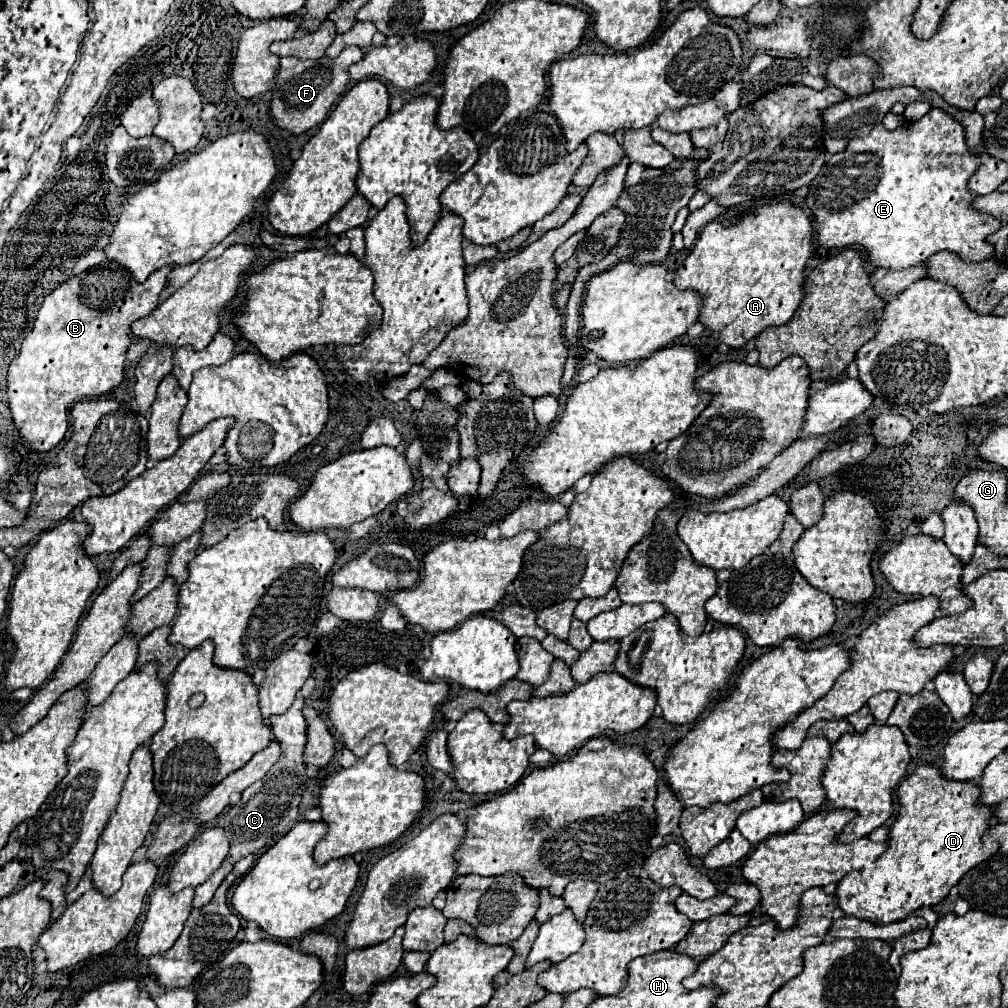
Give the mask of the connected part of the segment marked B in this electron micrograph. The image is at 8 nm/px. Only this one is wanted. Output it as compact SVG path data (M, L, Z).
M107 260L103 266L95 266L95 268L105 268L111 276L115 276L113 282L117 284L115 288L117 304L79 304L79 300L75 300L73 282L65 280L51 294L45 296L39 308L39 314L33 322L33 330L23 340L21 352L15 356L7 372L9 374L9 408L13 414L13 420L19 426L23 440L35 450L51 450L63 440L69 428L69 408L75 402L89 396L101 396L123 382L125 354L133 342L129 326L133 320L143 318L157 306L159 296L167 284L167 276L173 270L173 266L163 266L159 272L153 272L145 282L137 282L131 276L131 272L127 272L127 268L123 268L121 264L115 264L113 260Z

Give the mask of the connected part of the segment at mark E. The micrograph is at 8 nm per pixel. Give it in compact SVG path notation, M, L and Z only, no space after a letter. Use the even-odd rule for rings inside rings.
M931 108L931 112L927 116L923 116L917 122L905 122L903 126L895 128L895 130L887 130L883 124L877 124L867 136L863 138L855 138L851 140L851 144L833 156L827 156L827 164L821 168L819 176L815 176L815 180L809 184L809 192L805 198L805 206L811 210L813 218L815 218L815 226L817 226L817 236L819 242L825 248L863 248L867 250L867 258L875 264L875 266L885 266L885 268L907 268L907 266L915 266L919 262L925 262L927 258L931 258L933 254L941 252L941 250L951 250L955 254L959 254L965 262L981 262L987 256L993 254L993 244L987 242L987 236L991 236L993 232L997 232L997 228L1001 228L1001 220L995 220L995 216L987 216L983 212L977 212L973 208L973 200L977 198L969 188L969 176L975 174L975 170L979 168L981 162L981 154L971 152L971 148L967 146L967 138L965 138L965 128L961 124L957 124L955 118L951 118L945 110L941 108Z

